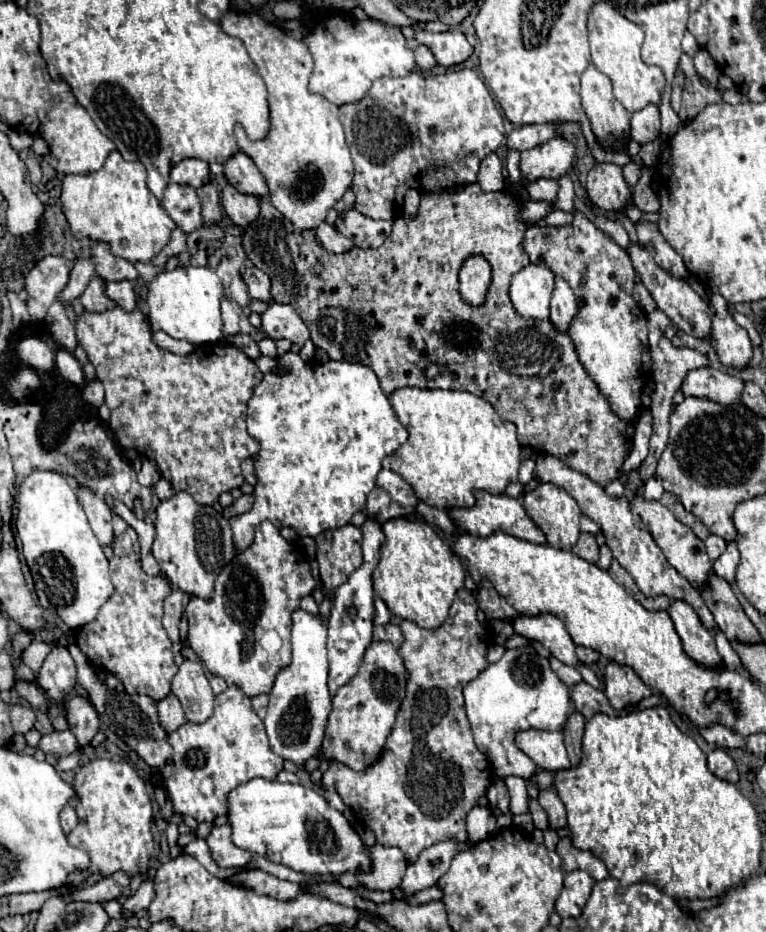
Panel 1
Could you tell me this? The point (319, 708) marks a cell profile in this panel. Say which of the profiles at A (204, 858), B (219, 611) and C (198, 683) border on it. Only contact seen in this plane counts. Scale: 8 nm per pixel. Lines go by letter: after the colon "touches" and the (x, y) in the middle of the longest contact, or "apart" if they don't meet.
A: apart
B: touches (290, 650)
C: apart

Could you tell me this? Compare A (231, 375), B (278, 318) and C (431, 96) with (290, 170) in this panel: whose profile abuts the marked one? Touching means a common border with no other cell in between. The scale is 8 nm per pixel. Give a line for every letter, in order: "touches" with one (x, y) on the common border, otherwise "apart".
A: apart
B: apart
C: touches (347, 146)

